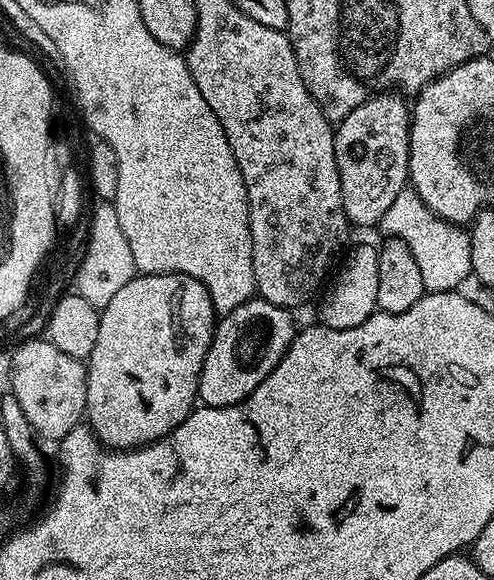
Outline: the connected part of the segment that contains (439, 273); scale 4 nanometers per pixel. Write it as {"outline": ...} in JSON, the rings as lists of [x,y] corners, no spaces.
{"outline":[[[400,192],[395,202],[391,202],[391,210],[387,210],[380,227],[386,228],[390,237],[402,240],[411,254],[415,254],[415,263],[419,265],[419,274],[423,274],[426,292],[451,292],[460,289],[465,279],[470,279],[473,267],[468,231],[439,218],[417,197],[416,192]]]}

